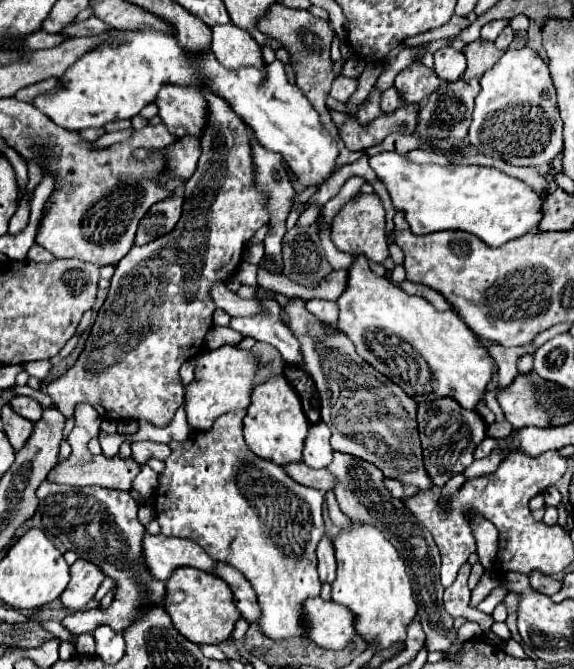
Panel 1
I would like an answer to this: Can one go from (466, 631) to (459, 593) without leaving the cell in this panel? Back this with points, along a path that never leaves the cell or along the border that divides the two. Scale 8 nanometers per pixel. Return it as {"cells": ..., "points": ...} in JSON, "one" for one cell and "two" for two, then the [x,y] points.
{"cells":"two","points":[[468,620],[478,623],[483,632]]}

